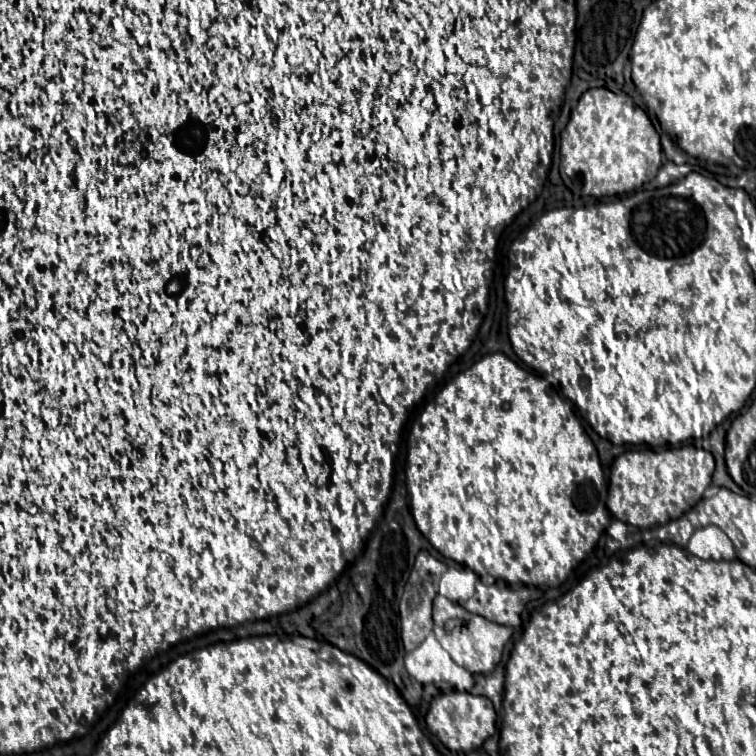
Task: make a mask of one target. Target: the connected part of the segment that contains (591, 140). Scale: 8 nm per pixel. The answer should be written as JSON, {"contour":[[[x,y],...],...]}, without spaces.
{"contour":[[[607,88],[587,90],[569,124],[561,132],[560,174],[565,186],[579,196],[625,194],[653,180],[661,166],[659,134],[649,116],[627,96]]]}

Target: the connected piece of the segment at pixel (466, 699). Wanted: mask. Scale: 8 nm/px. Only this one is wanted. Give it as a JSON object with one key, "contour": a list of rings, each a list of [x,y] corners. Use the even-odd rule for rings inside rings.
{"contour":[[[449,692],[439,694],[431,700],[429,712],[425,716],[429,730],[455,752],[471,752],[483,746],[483,742],[496,732],[496,713],[491,700],[485,696],[475,696],[469,692]],[[455,722],[455,724],[453,724]],[[463,748],[463,750],[461,750]]]}

